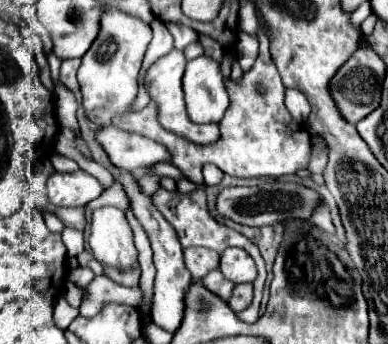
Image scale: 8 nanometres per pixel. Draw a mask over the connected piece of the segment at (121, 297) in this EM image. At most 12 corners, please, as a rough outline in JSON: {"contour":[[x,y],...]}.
{"contour":[[91,285],[85,299],[101,299],[99,311],[108,302],[140,307],[140,288],[115,285]]}

